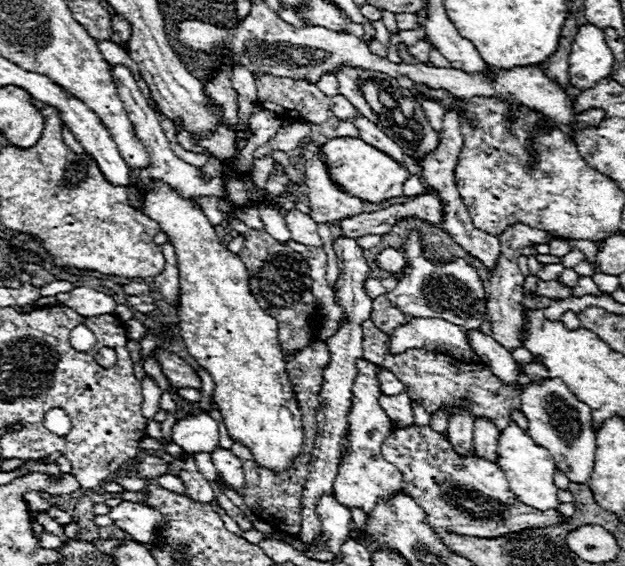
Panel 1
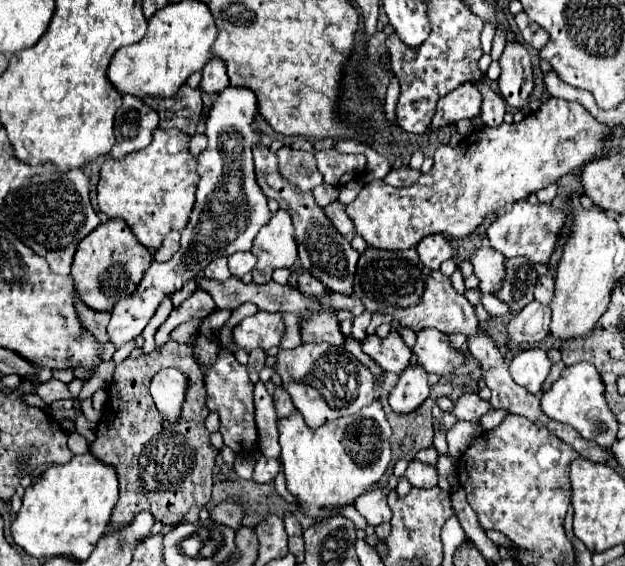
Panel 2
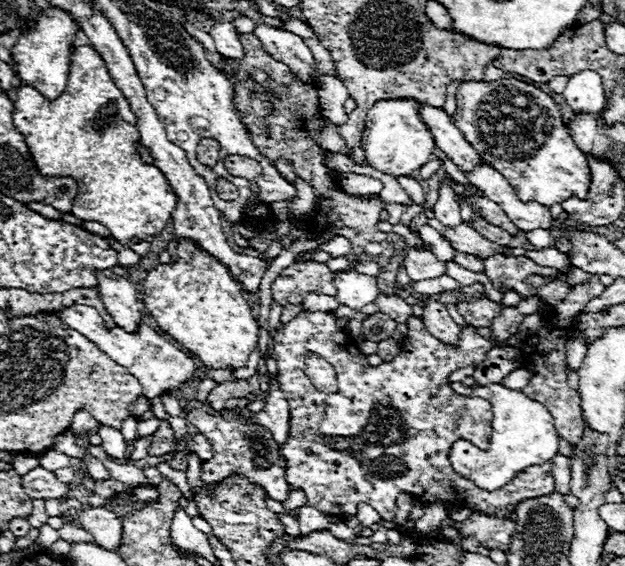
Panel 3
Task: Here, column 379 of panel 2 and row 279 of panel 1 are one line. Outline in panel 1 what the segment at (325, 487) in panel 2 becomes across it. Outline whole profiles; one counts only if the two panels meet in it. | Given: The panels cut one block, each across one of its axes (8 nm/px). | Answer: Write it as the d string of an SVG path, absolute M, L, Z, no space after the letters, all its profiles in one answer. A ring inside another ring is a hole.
M412 230L404 244L406 258L408 258L408 274L396 284L392 292L388 292L388 300L400 308L406 316L412 318L440 318L452 324L462 326L464 330L478 330L486 320L486 290L478 276L478 270L470 266L464 258L452 256L450 262L436 264L424 256L422 236L418 230Z

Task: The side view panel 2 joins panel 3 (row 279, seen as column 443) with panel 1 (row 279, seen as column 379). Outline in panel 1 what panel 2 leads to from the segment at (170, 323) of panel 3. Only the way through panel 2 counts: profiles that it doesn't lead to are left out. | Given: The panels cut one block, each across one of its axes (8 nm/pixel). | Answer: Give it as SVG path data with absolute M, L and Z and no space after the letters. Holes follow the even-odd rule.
M160 184L150 190L144 196L144 204L144 214L152 216L152 220L160 224L160 228L170 236L170 242L176 248L180 268L178 326L182 330L182 338L190 356L196 358L196 362L204 366L214 380L214 402L224 416L224 424L228 428L230 438L234 442L244 444L260 466L270 468L272 472L288 470L302 450L304 432L302 412L286 372L286 358L282 354L282 346L278 342L278 322L258 306L256 298L248 288L248 270L236 254L232 254L224 244L220 244L214 226L210 226L200 208L180 198L166 184Z

